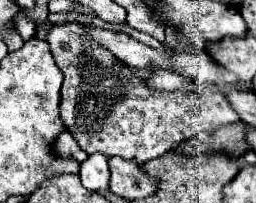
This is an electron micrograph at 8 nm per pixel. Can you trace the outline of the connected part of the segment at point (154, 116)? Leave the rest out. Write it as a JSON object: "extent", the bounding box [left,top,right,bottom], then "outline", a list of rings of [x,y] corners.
{"extent":[47,21,239,163],"outline":[[[79,21],[53,25],[47,33],[47,41],[57,67],[65,75],[59,103],[61,119],[87,155],[119,155],[141,163],[167,153],[181,141],[196,137],[201,132],[211,134],[219,125],[239,121],[239,115],[221,91],[159,93],[159,89],[151,89],[147,79],[119,63],[109,49],[93,41],[87,35],[85,25]]]}

